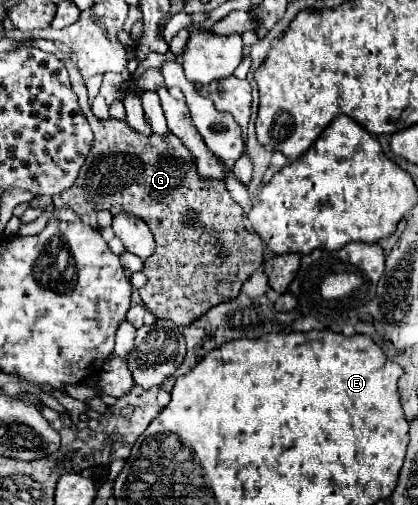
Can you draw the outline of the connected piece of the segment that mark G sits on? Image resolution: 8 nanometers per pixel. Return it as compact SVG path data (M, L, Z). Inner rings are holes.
M31 39L28 46L41 49L56 55L65 62L69 73L69 79L73 84L75 94L79 96L79 104L83 108L83 114L87 116L91 130L95 134L93 148L85 160L85 166L81 168L75 184L53 196L55 208L73 208L77 218L89 216L99 210L109 210L111 214L117 212L131 212L147 222L155 236L155 254L145 260L143 274L147 276L147 284L139 290L143 304L161 320L173 320L179 326L187 326L193 320L197 320L201 314L205 314L211 306L221 304L225 300L231 300L239 294L241 284L259 268L263 266L263 242L257 234L251 232L239 232L239 214L241 206L229 196L225 184L221 180L203 180L195 168L195 156L183 148L183 142L175 134L159 136L143 136L135 132L127 120L117 120L117 118L107 118L107 120L97 120L91 118L91 110L87 104L87 90L83 84L83 78L79 74L77 63L71 51L64 44L56 44L46 39ZM219 244L227 244L231 248L231 256L227 260L215 260L215 248Z

